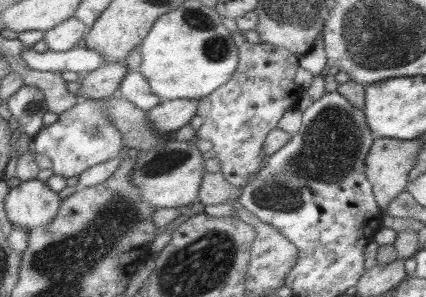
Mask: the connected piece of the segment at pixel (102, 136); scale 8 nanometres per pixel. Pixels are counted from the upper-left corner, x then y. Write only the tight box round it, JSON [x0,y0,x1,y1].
[31,99,124,179]

